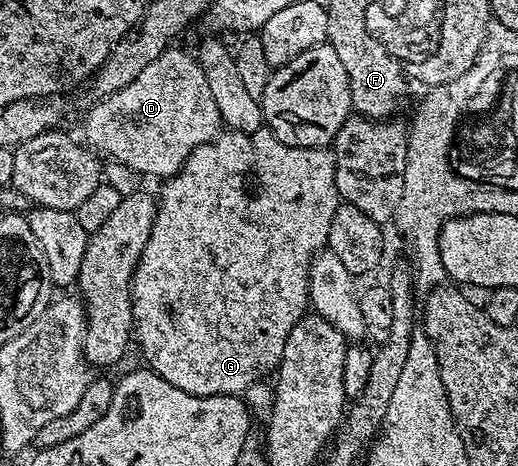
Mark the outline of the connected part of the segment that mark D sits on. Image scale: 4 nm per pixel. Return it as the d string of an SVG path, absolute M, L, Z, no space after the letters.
M170 48L164 50L127 88L119 88L110 98L102 98L92 103L89 115L85 118L84 145L92 148L98 155L126 166L140 176L150 174L153 178L164 180L181 171L187 156L196 146L202 146L217 137L223 123L221 113L215 104L215 96L211 96L211 88L207 88L205 69L197 63L196 57L185 50Z

